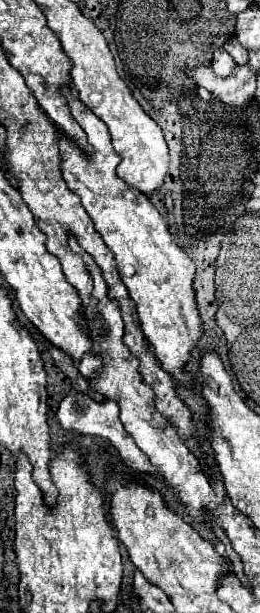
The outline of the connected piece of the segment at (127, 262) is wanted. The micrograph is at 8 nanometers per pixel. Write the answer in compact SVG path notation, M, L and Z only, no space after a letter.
M63 86L59 94L69 100L71 114L85 130L87 144L93 148L93 152L87 154L85 150L77 148L67 134L57 130L63 180L81 198L81 204L93 220L95 230L101 234L105 246L113 252L121 282L137 306L143 334L151 344L153 354L161 362L161 368L173 374L179 384L189 384L191 376L183 372L183 366L189 358L193 342L201 336L201 318L191 286L195 264L173 242L167 222L161 218L149 198L117 176L115 168L119 166L121 158L113 152L107 126L93 112L89 112L81 100L75 100L69 86Z

